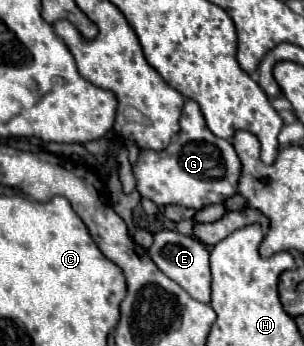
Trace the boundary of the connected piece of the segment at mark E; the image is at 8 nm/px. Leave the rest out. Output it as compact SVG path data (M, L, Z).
M160 230L154 234L154 242L148 248L148 254L152 262L176 284L180 284L194 300L198 302L210 302L210 252L204 242L200 242L196 236L184 236L178 230Z

